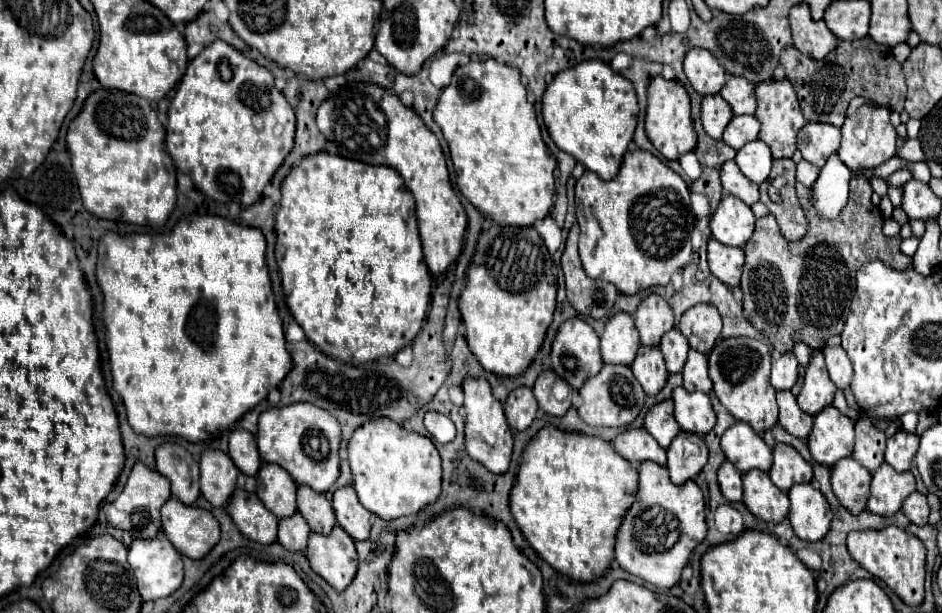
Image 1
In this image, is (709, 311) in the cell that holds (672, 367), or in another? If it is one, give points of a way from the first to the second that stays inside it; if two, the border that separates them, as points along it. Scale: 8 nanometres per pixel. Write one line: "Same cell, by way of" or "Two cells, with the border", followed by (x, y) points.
Two cells, with the border (678, 327), (687, 336), (687, 339), (690, 343), (690, 349)

